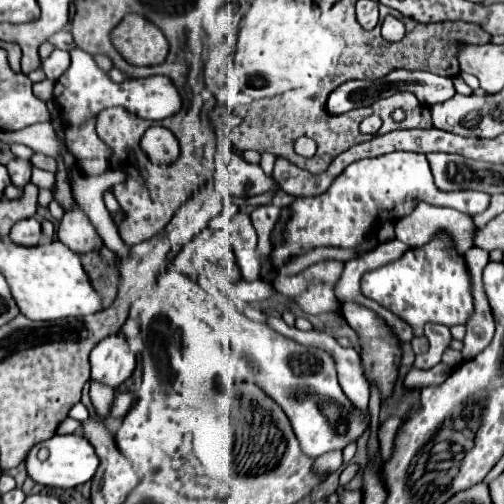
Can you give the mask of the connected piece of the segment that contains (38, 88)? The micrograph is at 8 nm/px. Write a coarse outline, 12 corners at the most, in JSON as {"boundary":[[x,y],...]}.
{"boundary":[[52,81],[34,83],[34,95],[42,101],[52,99]]}

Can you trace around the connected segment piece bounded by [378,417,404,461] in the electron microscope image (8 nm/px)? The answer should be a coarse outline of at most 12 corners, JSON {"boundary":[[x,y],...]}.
{"boundary":[[386,419],[378,431],[382,459],[388,461],[396,447],[402,419]]}

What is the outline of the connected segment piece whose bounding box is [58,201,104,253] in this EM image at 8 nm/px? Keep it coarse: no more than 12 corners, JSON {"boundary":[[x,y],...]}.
{"boundary":[[76,201],[58,225],[58,241],[74,253],[104,245]]}

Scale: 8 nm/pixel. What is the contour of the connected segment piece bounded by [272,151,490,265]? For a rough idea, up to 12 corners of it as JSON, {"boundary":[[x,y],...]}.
{"boundary":[[388,153],[298,197],[280,265],[320,245],[358,247],[404,201],[464,213],[484,191],[440,191],[426,155]]}

